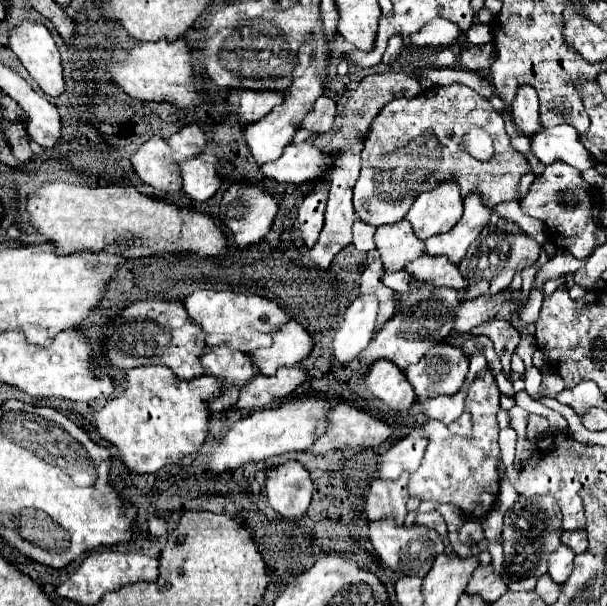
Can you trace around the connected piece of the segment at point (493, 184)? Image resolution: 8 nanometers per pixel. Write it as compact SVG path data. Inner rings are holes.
M465 85L433 87L433 91L421 91L413 99L393 99L373 119L361 153L361 173L355 185L353 205L357 217L369 225L397 223L407 215L419 193L431 191L445 179L455 179L463 197L479 191L485 205L495 207L503 201L519 199L517 185L529 171L527 157L511 145L503 117L495 113L487 99ZM471 127L483 129L493 139L495 157L489 163L477 163L461 147L461 139Z

